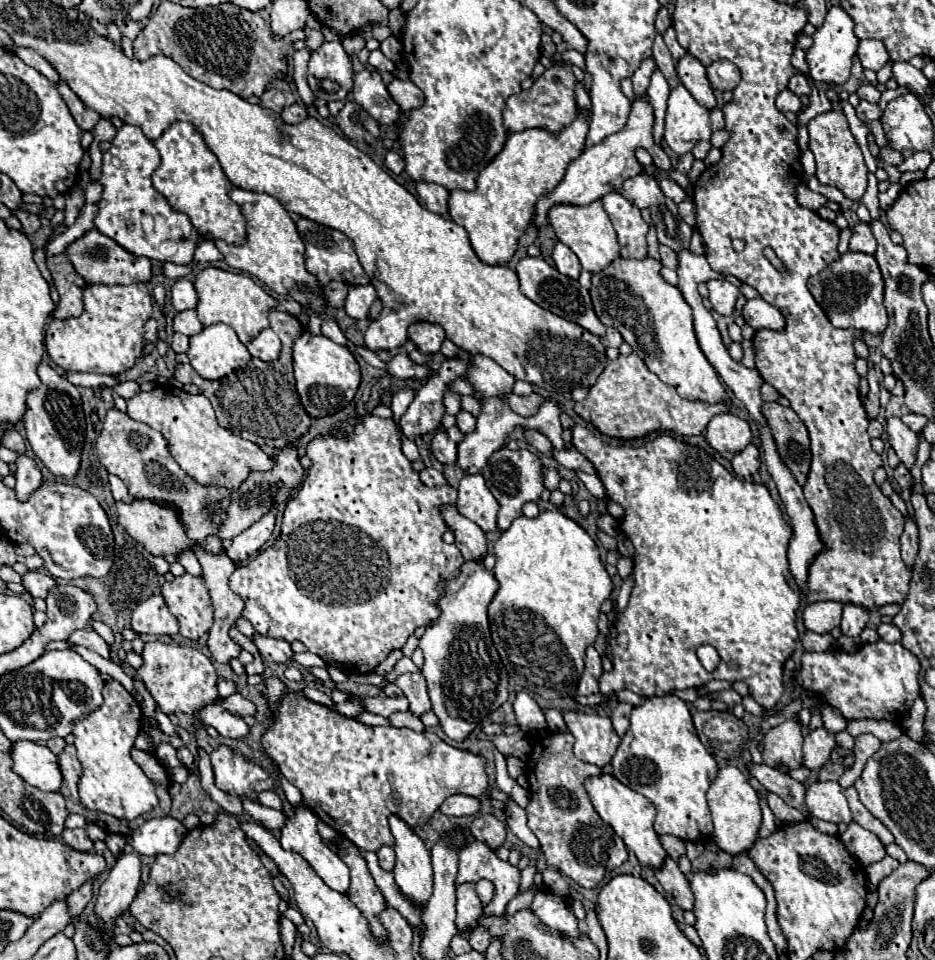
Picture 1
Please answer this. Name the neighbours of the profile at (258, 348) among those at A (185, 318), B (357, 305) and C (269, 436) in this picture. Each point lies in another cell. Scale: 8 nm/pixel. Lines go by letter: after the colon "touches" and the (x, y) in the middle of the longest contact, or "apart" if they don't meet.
A: apart
B: apart
C: touches (280, 350)

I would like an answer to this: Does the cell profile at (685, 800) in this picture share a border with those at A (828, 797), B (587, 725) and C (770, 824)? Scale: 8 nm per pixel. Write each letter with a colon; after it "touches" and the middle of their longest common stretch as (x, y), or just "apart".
A: apart
B: touches (616, 750)
C: apart

